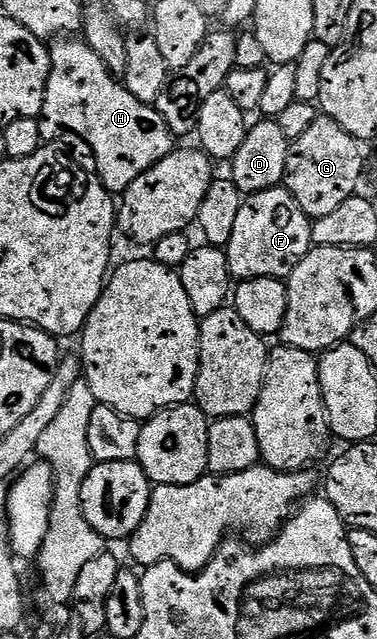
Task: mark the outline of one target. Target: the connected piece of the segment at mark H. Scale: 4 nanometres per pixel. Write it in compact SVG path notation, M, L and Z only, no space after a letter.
M57 39L49 45L49 58L51 59L51 71L47 79L47 87L45 88L45 98L43 99L43 111L40 115L41 122L41 139L45 143L60 142L60 137L78 137L79 140L85 141L87 148L93 152L93 161L95 172L101 178L101 182L105 184L105 188L114 195L124 194L127 187L131 187L131 183L135 183L135 179L139 179L139 175L143 175L143 171L147 171L155 163L159 163L168 153L173 152L175 148L175 138L163 115L157 108L151 105L144 105L139 99L135 99L135 95L131 95L131 91L125 89L124 84L118 78L113 76L111 71L107 71L107 67L103 63L103 59L99 59L99 55L95 55L95 51L91 51L91 47L83 39Z

